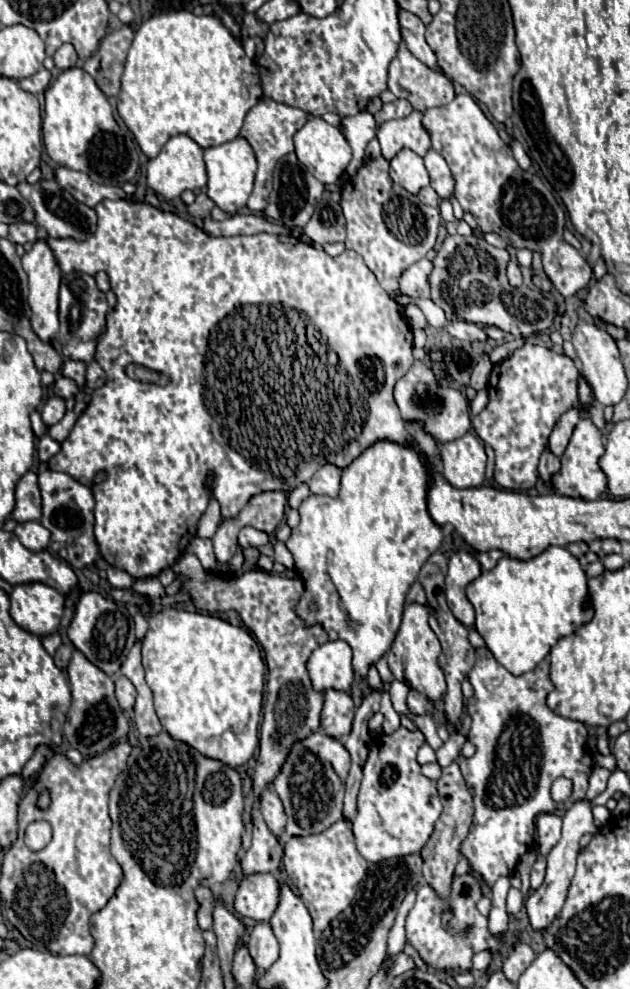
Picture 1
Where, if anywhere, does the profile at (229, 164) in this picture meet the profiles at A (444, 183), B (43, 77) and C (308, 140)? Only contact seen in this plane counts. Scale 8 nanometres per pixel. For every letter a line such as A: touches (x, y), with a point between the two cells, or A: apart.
A: apart
B: apart
C: apart

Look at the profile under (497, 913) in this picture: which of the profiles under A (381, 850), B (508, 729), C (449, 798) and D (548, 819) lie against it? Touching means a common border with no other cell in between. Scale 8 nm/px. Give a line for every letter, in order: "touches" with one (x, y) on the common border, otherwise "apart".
A: apart
B: touches (497, 879)
C: apart
D: apart

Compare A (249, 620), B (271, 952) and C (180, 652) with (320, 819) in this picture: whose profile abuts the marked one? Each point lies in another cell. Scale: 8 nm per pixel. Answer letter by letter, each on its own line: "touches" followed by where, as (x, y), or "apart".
A: touches (288, 754)
B: apart
C: apart

